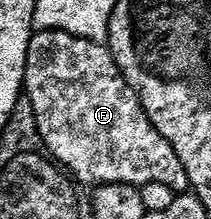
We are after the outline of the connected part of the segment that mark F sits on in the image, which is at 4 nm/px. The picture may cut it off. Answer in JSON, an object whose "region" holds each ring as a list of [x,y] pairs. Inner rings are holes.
{"region":[[[37,30],[30,41],[30,49],[26,57],[26,73],[24,74],[24,91],[26,98],[34,105],[34,117],[36,118],[36,130],[39,131],[42,141],[48,147],[48,153],[55,159],[59,166],[67,169],[81,184],[103,185],[105,183],[129,183],[131,187],[147,188],[147,183],[161,183],[169,187],[172,193],[184,193],[189,190],[188,175],[184,172],[182,161],[178,153],[170,145],[170,141],[164,136],[163,130],[155,127],[153,116],[145,109],[137,88],[120,71],[120,65],[113,57],[111,50],[104,43],[96,43],[93,39],[83,39],[77,35],[71,35],[65,31],[41,31]]]}

